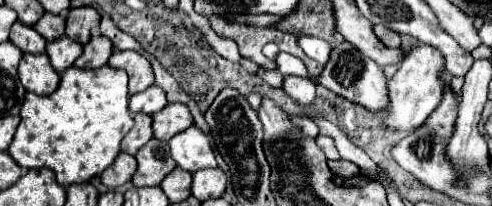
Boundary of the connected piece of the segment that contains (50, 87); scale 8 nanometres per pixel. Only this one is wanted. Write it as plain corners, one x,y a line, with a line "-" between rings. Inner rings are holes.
25,54
19,64
19,78
27,92
47,96
57,90
59,74
53,70
47,54

